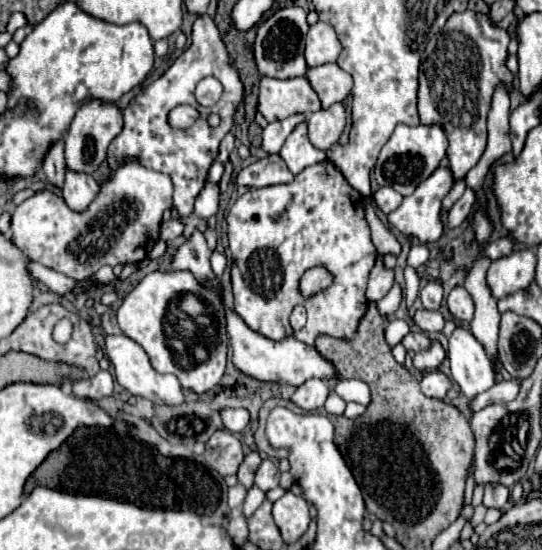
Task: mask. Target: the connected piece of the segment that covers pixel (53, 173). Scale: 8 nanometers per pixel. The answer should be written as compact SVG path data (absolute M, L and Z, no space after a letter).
M57 140L49 146L49 150L43 158L43 172L55 186L61 188L61 182L65 176L65 144L63 144L63 140Z

